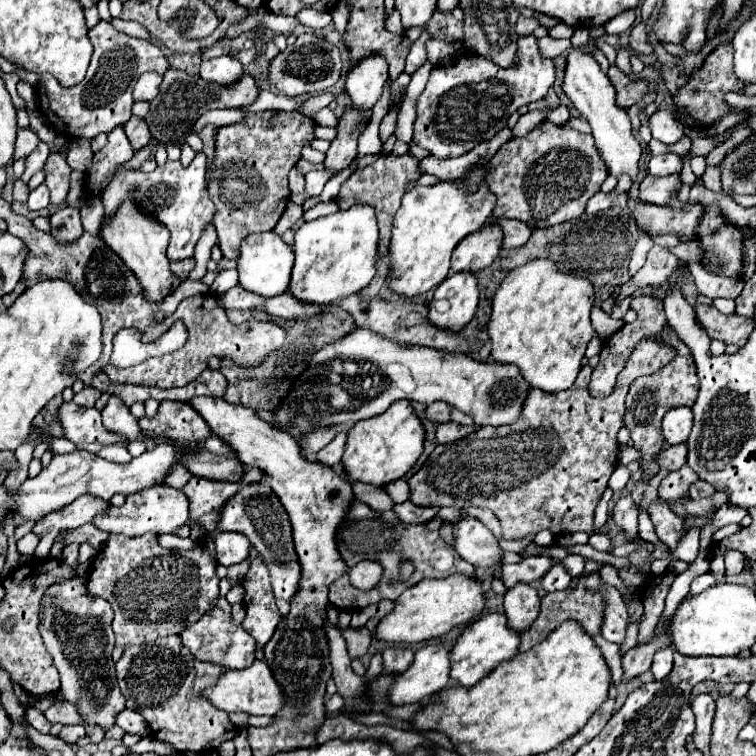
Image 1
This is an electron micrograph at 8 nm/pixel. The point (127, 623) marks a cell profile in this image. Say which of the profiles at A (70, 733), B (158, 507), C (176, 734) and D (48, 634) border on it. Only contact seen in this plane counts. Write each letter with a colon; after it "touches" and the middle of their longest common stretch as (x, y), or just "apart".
A: apart
B: touches (135, 535)
C: touches (151, 641)
D: touches (113, 615)

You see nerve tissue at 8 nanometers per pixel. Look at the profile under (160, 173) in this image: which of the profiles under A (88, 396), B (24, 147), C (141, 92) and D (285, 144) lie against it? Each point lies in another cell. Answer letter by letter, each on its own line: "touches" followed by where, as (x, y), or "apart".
A: apart
B: apart
C: apart
D: touches (210, 197)

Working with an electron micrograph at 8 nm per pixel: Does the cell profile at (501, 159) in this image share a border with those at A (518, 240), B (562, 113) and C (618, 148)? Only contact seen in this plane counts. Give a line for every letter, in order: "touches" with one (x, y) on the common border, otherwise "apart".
A: touches (516, 219)
B: touches (553, 122)
C: touches (600, 154)

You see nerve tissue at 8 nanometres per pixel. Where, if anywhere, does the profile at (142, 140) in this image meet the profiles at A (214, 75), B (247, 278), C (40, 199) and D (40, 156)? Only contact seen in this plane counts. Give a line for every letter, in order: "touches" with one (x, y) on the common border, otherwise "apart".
A: apart
B: apart
C: apart
D: apart

